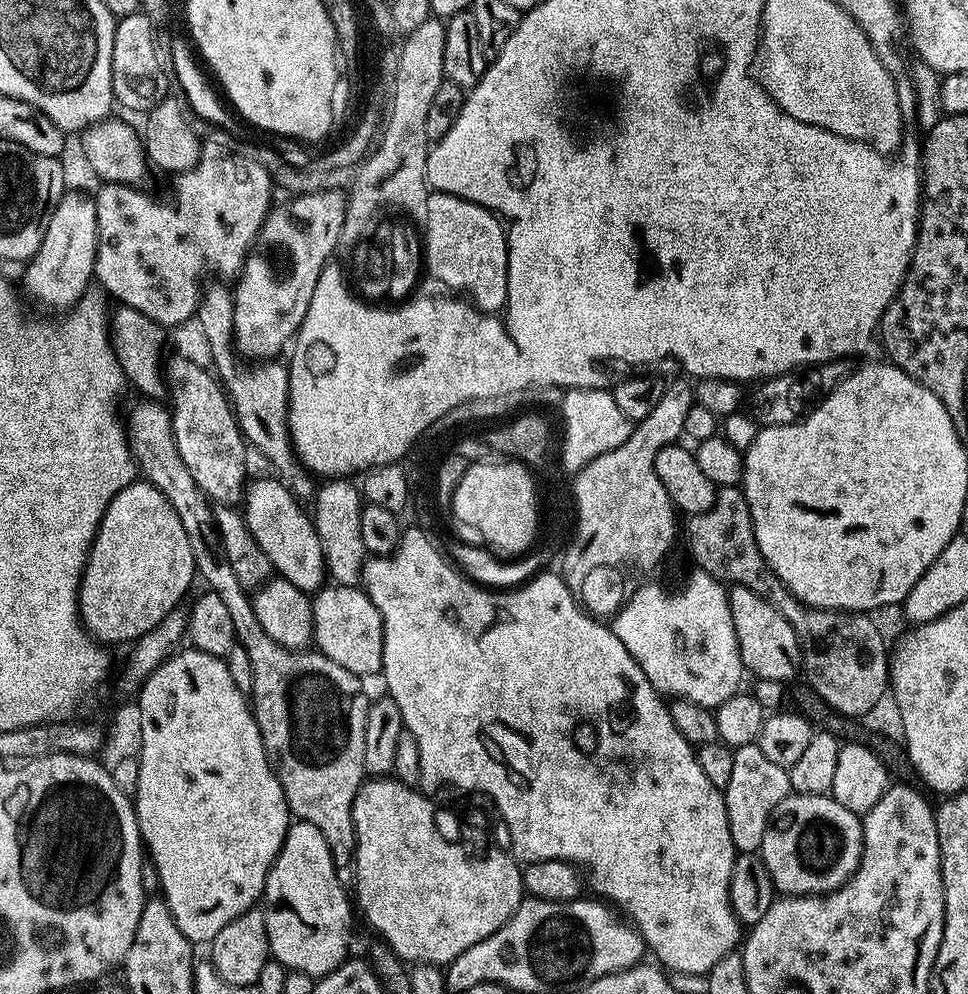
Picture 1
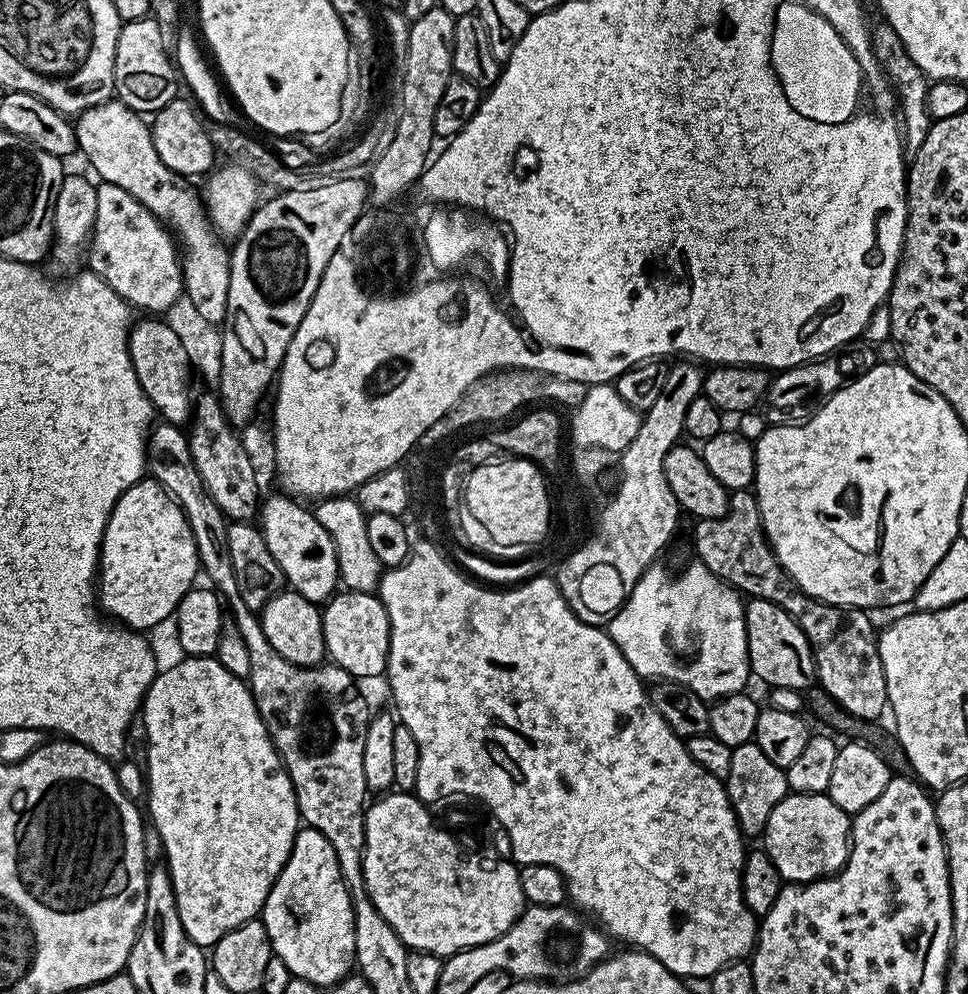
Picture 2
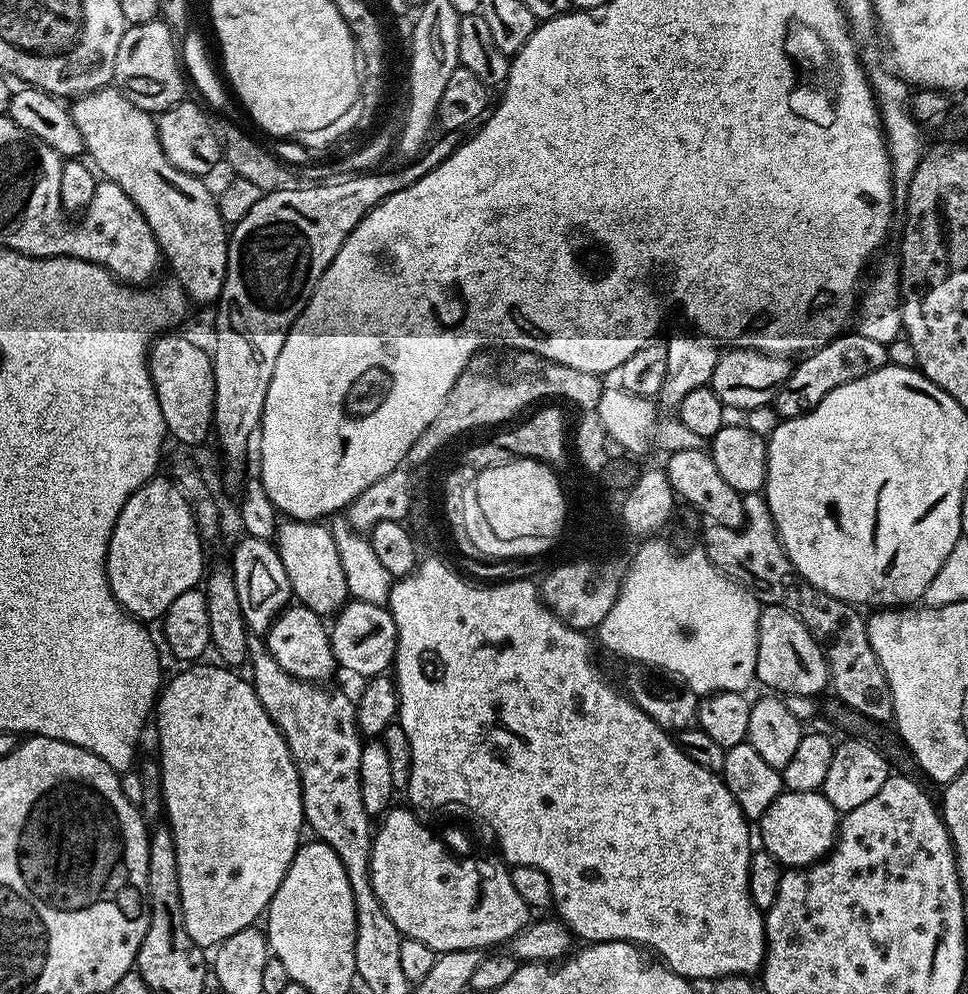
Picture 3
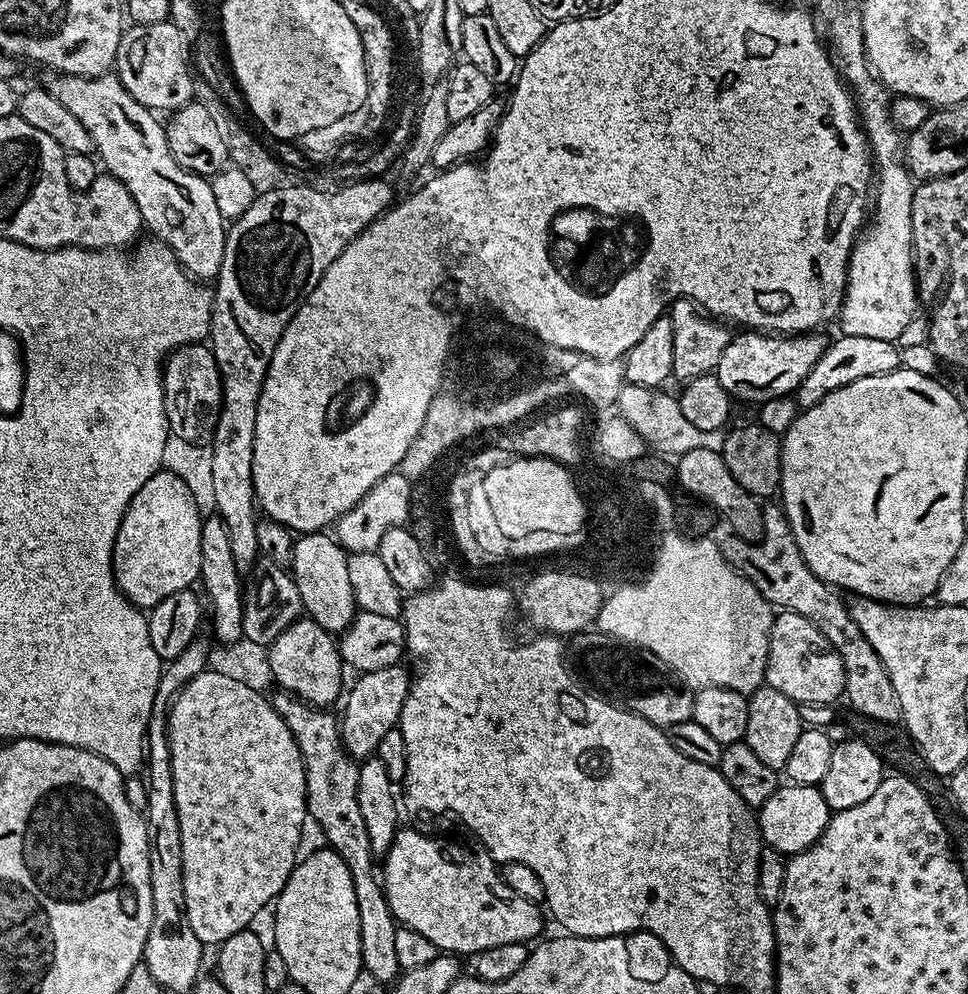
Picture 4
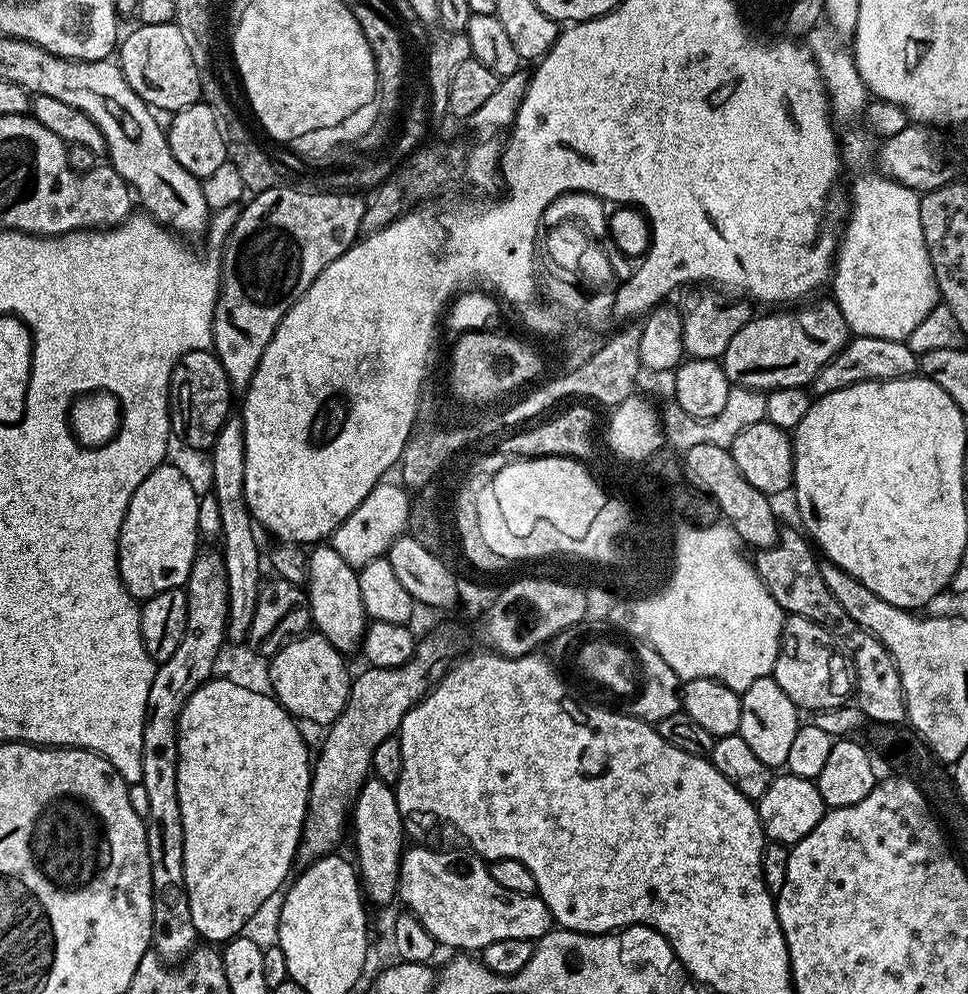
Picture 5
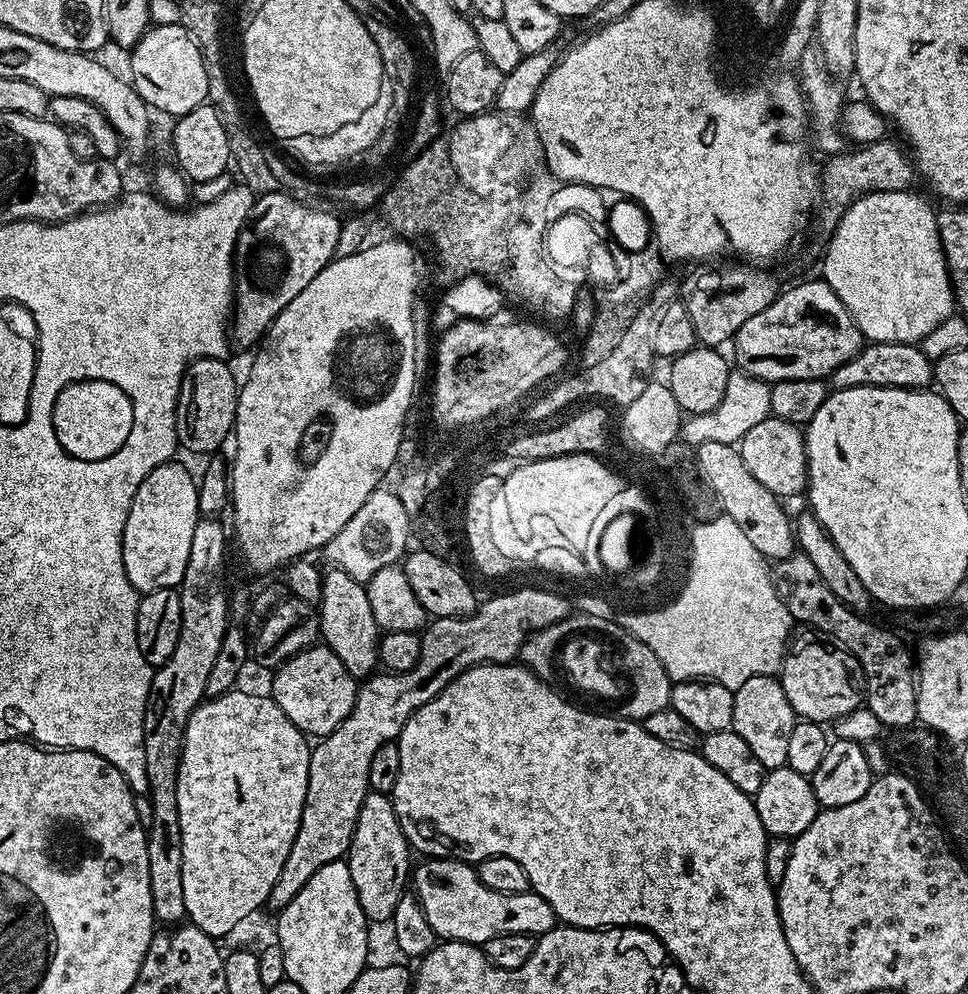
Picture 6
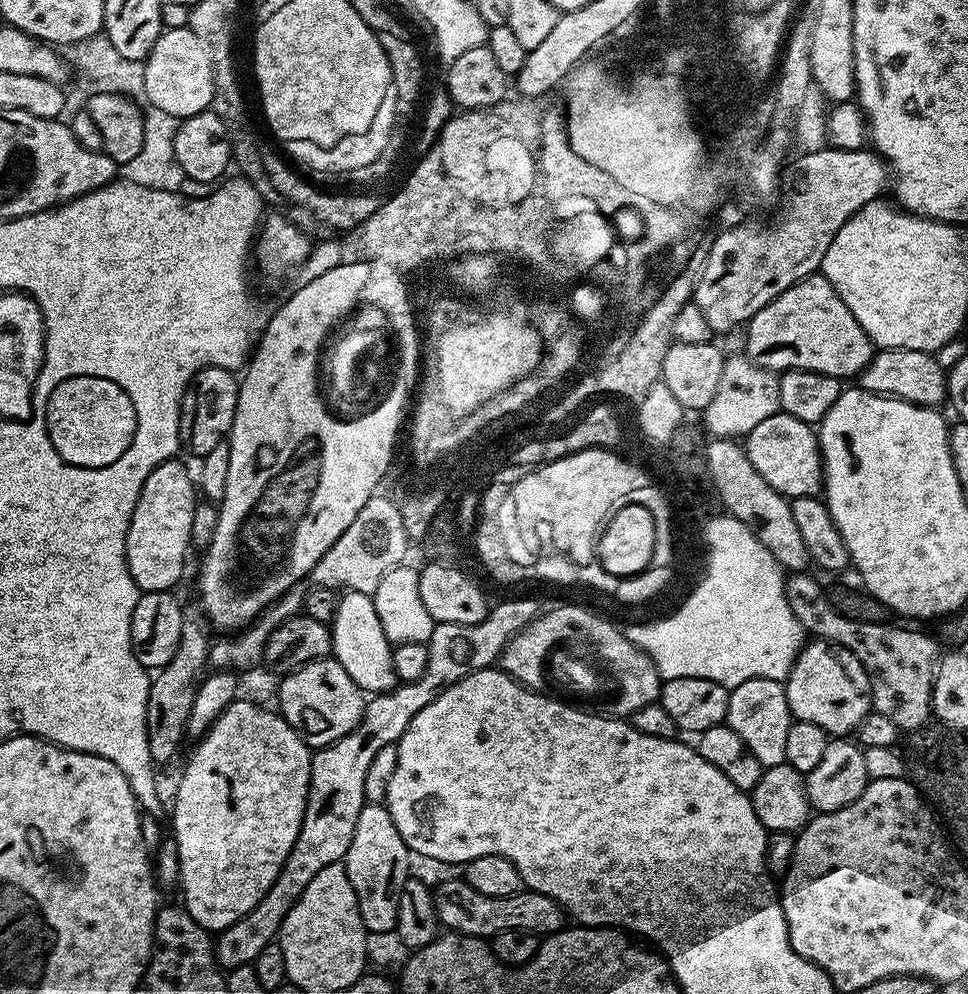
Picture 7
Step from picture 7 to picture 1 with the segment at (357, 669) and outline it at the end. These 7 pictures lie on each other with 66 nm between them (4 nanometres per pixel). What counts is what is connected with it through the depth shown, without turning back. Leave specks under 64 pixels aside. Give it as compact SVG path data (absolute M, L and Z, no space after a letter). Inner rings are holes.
M253 479L249 483L242 505L244 520L258 546L262 546L266 558L270 558L273 569L283 579L294 582L298 590L315 593L326 580L322 542L312 524L311 515L305 509L304 512L300 509L301 501L279 479L271 479Z

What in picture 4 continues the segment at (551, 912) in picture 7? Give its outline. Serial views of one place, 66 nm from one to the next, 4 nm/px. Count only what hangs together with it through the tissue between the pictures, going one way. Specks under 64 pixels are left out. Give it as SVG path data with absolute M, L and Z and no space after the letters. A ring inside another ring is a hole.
M401 827L388 851L383 853L382 883L397 925L422 934L422 938L430 938L430 942L434 942L437 950L444 954L471 954L490 950L490 946L506 946L506 942L528 944L535 941L544 928L545 913L541 905L514 894L500 877L500 868L487 851L467 852L452 844L440 845L416 828Z

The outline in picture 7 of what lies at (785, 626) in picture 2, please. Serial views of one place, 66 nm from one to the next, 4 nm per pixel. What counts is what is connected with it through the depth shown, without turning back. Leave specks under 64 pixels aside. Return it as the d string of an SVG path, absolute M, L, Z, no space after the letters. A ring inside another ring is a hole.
M819 638L805 643L784 684L793 717L822 726L822 730L826 730L832 738L844 738L855 733L869 712L873 711L873 706L870 678L862 667L855 669L855 676L852 673L853 664L852 655L842 646Z

